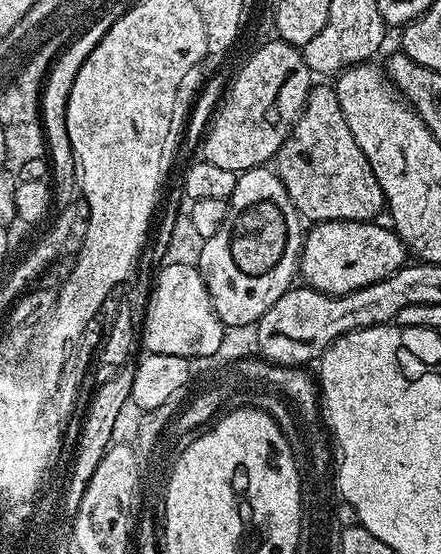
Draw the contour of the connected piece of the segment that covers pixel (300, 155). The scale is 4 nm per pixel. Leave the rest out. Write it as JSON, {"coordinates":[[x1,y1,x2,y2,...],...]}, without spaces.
{"coordinates":[[313,84,302,115,276,152,274,170,305,222,376,221,379,213,385,212,382,187,366,155,362,155,362,147,350,135,346,115,338,107,338,95,331,84]]}

